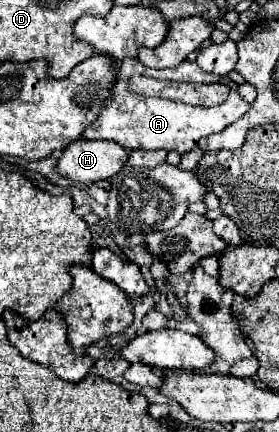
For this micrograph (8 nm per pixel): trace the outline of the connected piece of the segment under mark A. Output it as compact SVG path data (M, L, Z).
M124 58L120 64L120 78L114 86L114 94L112 100L108 100L106 108L100 112L98 120L94 124L90 124L84 130L84 138L90 140L112 140L118 142L120 146L128 148L128 150L136 150L136 148L144 148L144 150L176 150L180 154L190 152L192 148L198 148L198 140L204 136L210 136L214 132L222 132L226 126L230 126L232 122L236 122L240 116L244 116L250 110L250 104L238 94L238 84L230 82L230 94L228 100L224 104L212 106L212 108L202 108L202 106L190 106L190 104L180 104L180 102L172 102L172 100L164 100L164 98L150 97L144 98L140 94L132 94L132 90L128 90L128 78L132 74L136 74L136 68L140 74L146 76L154 76L154 78L168 78L168 80L186 80L186 82L216 82L222 76L216 74L208 74L202 72L200 66L196 62L184 60L180 66L176 68L168 68L168 70L150 70L146 66L142 66L136 58Z

